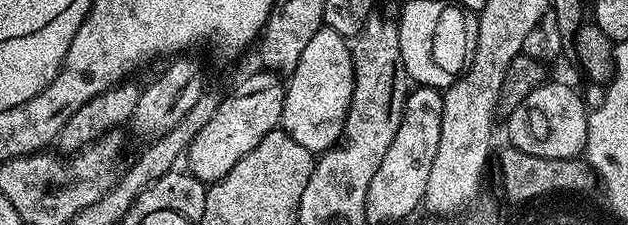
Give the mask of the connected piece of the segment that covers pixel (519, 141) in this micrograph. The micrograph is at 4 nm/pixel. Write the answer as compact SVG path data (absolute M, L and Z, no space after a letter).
M540 85L507 118L511 144L530 155L542 155L546 159L570 159L584 153L588 138L589 110L584 109L584 101L568 85Z

